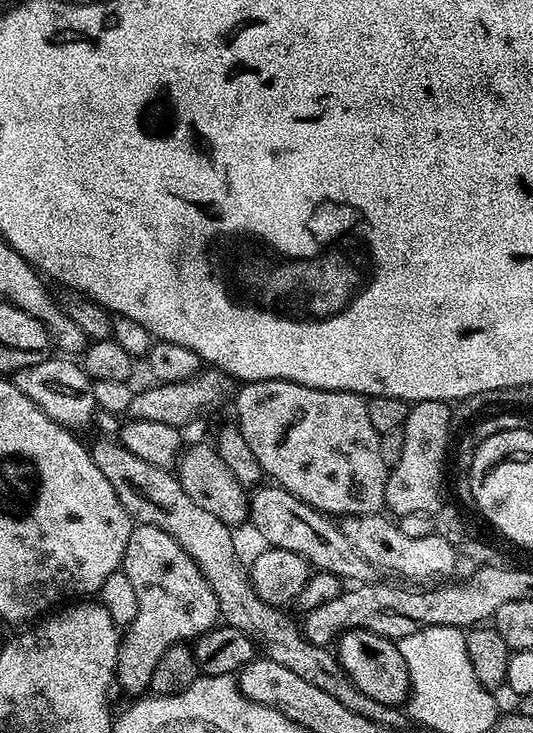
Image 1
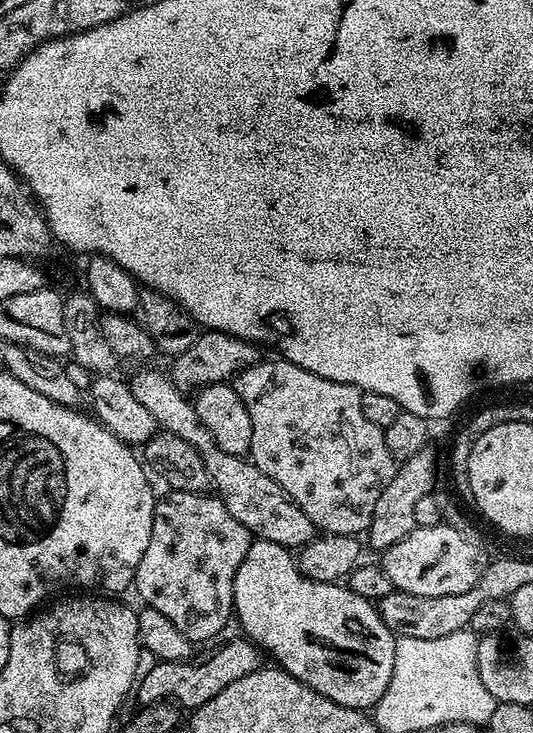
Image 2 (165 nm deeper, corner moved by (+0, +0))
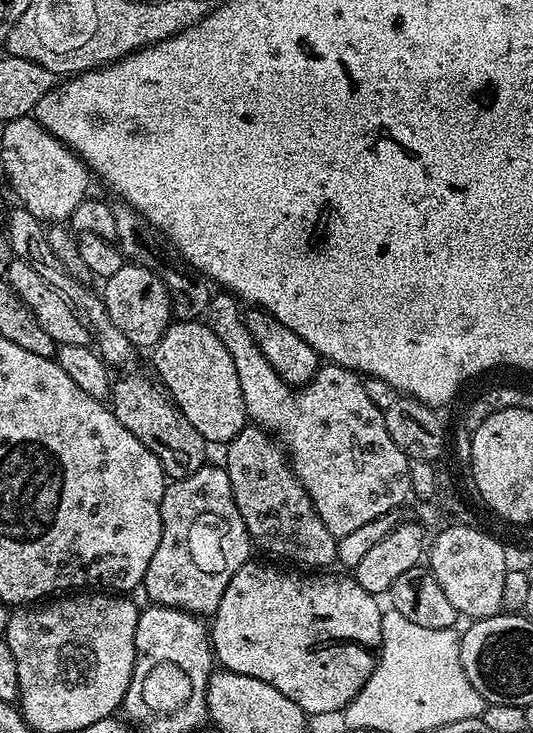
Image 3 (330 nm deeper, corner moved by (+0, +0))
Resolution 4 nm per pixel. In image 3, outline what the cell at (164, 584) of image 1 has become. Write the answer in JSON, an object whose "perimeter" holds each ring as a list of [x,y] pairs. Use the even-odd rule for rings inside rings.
{"perimeter":[[[205,463],[194,474],[165,487],[160,507],[162,538],[142,585],[152,604],[180,608],[201,618],[215,613],[231,578],[254,552],[246,522],[238,514],[228,469],[216,464]]]}

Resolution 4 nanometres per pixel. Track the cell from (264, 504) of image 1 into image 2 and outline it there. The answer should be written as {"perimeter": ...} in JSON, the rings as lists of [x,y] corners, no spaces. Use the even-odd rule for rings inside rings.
{"perimeter":[[[148,368],[145,372],[136,372],[130,376],[130,383],[134,398],[138,398],[138,402],[150,410],[150,414],[154,414],[157,425],[163,431],[182,438],[182,442],[190,442],[190,446],[198,450],[215,495],[219,496],[226,510],[230,510],[230,514],[234,514],[234,518],[238,518],[238,522],[242,522],[242,526],[246,526],[246,530],[255,539],[280,543],[289,550],[299,550],[314,539],[314,525],[286,494],[286,490],[282,490],[274,478],[266,478],[266,474],[262,474],[262,470],[258,470],[251,459],[226,454],[226,450],[214,442],[214,434],[210,434],[210,430],[206,430],[200,421],[195,403],[189,397],[187,400],[184,397],[187,395],[181,394],[165,373],[163,376]]]}

